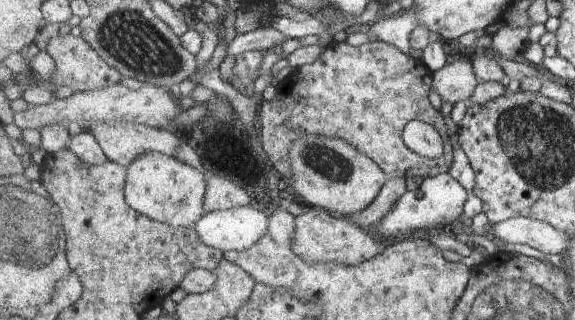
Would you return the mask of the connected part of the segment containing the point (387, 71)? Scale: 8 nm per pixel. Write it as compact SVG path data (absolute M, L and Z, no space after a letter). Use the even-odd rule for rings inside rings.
M375 40L372 43L367 42L359 47L353 47L349 43L340 41L327 47L327 51L312 65L305 65L290 74L289 85L283 85L285 89L278 91L273 101L266 99L262 101L258 113L260 124L258 132L264 151L287 182L291 178L292 160L289 155L291 145L293 141L304 135L325 135L325 137L349 139L349 143L379 164L388 178L417 176L425 179L448 173L454 161L454 147L452 139L447 135L446 113L435 109L429 101L433 77L433 72L422 59L413 59L393 43ZM413 120L428 122L443 135L444 155L430 159L409 149L404 141L404 130Z

